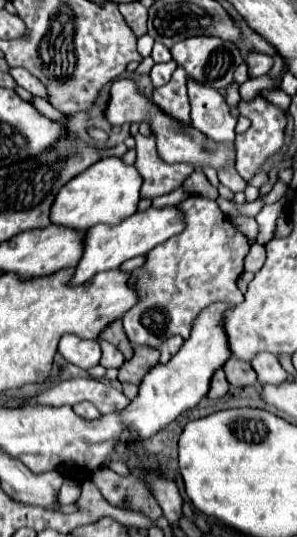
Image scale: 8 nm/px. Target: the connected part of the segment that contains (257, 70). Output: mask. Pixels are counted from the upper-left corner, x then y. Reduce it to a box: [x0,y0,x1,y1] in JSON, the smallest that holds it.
[246,53,272,77]

